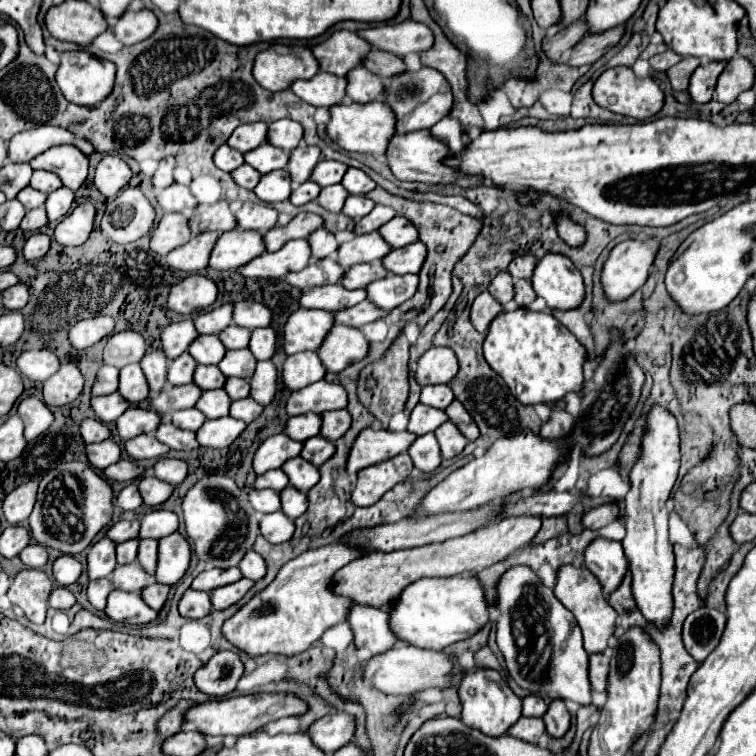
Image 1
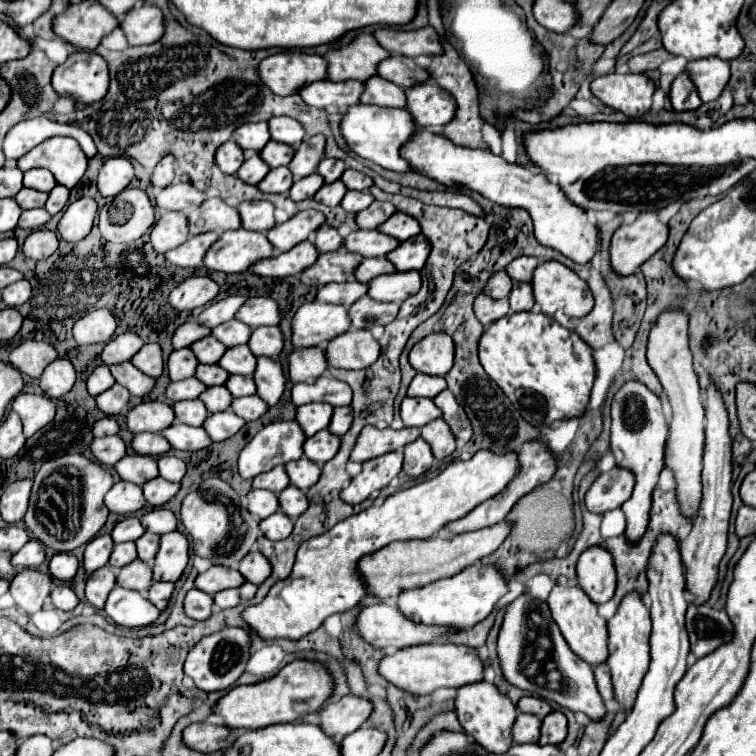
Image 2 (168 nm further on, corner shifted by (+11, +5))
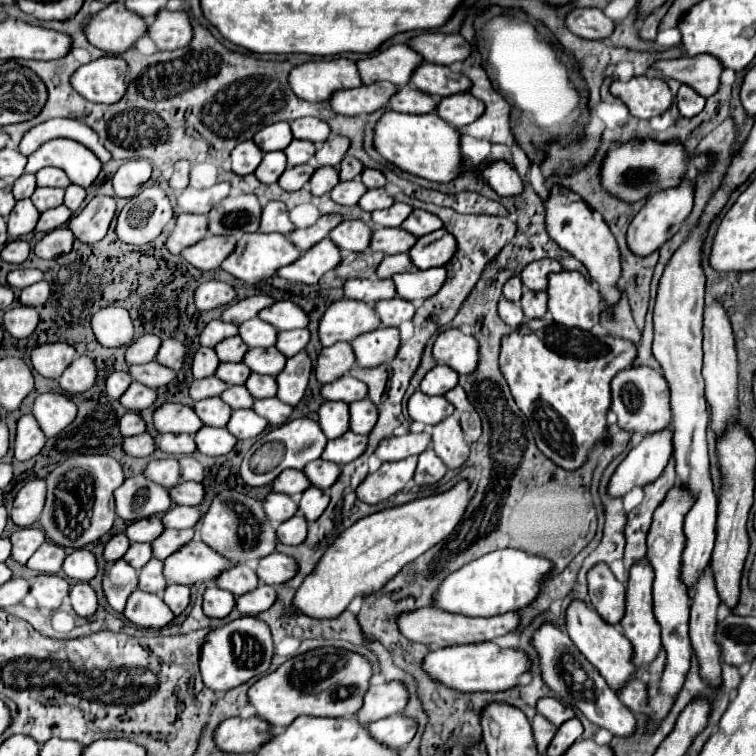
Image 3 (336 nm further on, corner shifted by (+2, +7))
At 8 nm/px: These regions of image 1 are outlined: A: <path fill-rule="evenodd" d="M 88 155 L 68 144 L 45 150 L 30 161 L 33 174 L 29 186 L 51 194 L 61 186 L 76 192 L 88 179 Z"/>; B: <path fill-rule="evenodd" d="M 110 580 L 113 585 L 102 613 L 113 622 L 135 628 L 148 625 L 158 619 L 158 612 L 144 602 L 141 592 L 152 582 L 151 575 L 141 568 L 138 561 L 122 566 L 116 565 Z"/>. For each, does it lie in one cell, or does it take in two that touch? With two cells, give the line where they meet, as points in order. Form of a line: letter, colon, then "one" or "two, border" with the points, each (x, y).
A: two, border (33, 171), (36, 169), (51, 171), (59, 178), (62, 185)
B: two, border (113, 589), (138, 591), (140, 593)

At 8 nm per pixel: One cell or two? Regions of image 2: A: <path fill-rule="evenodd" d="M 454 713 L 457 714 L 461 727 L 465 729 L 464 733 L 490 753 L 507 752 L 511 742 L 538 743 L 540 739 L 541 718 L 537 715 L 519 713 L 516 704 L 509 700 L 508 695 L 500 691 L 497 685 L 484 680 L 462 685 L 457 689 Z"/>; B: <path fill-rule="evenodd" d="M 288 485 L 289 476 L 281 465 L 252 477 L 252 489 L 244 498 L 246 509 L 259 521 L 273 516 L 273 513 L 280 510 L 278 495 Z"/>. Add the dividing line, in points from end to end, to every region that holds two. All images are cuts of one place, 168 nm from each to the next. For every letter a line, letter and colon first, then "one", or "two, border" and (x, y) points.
A: two, border (518, 712), (511, 725), (512, 741)
B: two, border (252, 489), (265, 488), (277, 496)

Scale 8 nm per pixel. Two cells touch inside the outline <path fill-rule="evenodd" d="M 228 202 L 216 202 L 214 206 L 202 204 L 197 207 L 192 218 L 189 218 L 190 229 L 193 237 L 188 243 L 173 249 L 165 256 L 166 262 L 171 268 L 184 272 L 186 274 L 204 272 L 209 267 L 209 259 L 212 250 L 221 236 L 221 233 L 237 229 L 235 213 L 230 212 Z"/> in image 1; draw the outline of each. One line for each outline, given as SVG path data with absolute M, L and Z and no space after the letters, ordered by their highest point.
M216 202L214 206L202 204L197 207L194 216L189 218L193 237L207 231L224 233L237 229L235 213L230 212L231 208L228 207L228 202Z
M207 231L192 237L188 243L173 249L165 256L171 268L186 274L204 272L209 267L212 250L221 233Z

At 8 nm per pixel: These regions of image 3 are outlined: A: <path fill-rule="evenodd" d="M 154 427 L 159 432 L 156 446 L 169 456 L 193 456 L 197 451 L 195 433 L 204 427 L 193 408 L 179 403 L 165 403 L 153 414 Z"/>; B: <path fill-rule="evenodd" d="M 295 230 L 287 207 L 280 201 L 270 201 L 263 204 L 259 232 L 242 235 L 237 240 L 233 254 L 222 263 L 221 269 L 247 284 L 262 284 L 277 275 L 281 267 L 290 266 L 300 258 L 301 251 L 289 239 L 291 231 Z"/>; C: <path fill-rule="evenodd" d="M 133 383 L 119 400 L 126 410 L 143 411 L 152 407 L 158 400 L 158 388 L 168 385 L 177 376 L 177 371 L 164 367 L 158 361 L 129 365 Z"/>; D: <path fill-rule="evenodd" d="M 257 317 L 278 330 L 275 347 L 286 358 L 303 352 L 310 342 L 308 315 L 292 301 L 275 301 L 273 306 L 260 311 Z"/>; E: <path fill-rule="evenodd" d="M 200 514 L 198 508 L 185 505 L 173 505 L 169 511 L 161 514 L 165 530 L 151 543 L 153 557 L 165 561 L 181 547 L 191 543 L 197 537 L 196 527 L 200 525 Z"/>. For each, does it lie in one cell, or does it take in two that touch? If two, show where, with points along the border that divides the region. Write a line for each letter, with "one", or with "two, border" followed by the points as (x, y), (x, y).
A: two, border (159, 434), (173, 432), (192, 435)
B: two, border (259, 232), (277, 232), (288, 236)
C: two, border (133, 380), (135, 379), (156, 390)
D: two, border (306, 328), (291, 328), (278, 331)
E: two, border (195, 528), (180, 529), (165, 529)

